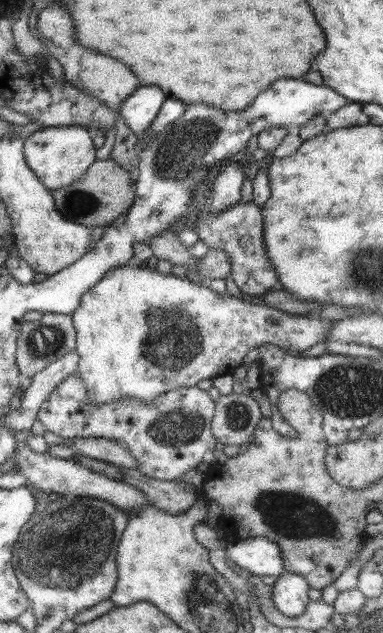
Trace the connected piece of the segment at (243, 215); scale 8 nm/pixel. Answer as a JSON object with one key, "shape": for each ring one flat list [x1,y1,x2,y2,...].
{"shape":[[241,201,230,205,220,213,206,213,205,209,198,211,196,220,196,235,206,245,207,249,226,252,229,263,229,277,236,288,246,295,263,295,270,290,281,290,278,278,264,251,262,237,261,208,256,203]]}

